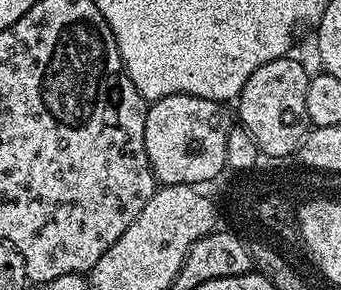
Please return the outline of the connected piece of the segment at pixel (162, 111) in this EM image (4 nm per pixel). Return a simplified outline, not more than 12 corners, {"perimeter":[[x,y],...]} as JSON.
{"perimeter":[[170,94],[147,105],[158,178],[225,171],[221,101]]}

